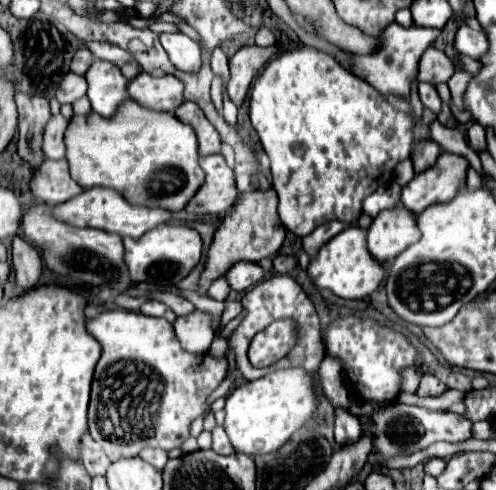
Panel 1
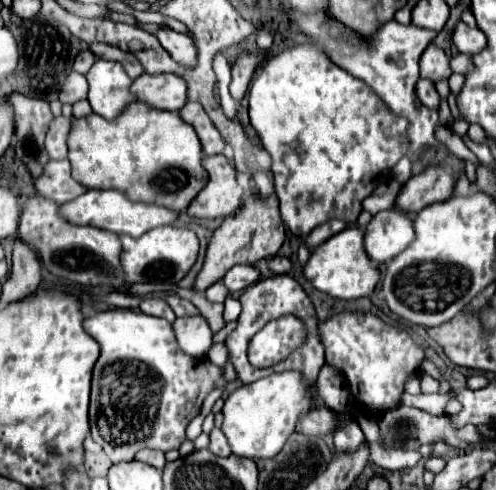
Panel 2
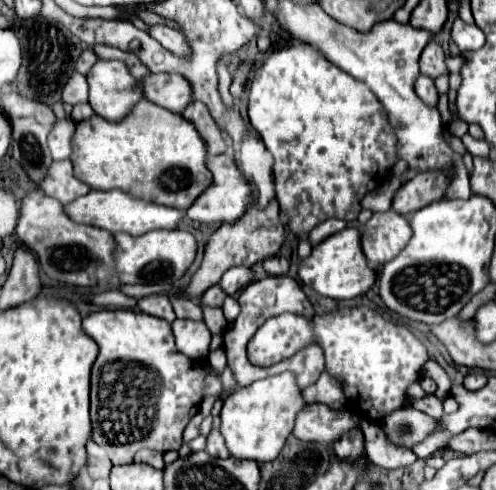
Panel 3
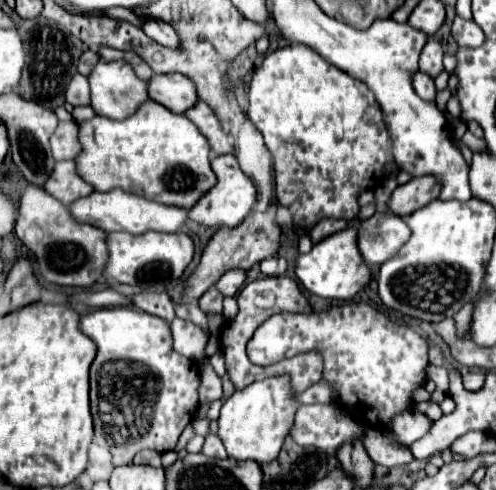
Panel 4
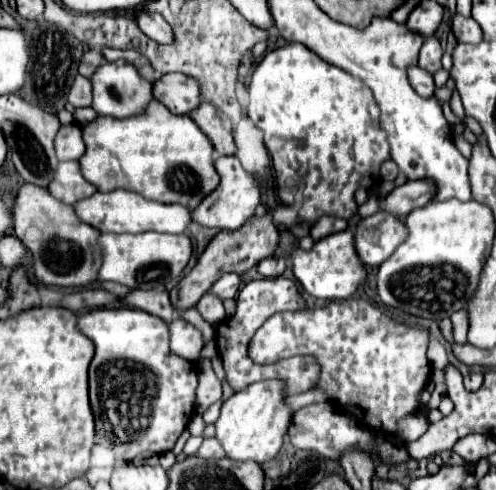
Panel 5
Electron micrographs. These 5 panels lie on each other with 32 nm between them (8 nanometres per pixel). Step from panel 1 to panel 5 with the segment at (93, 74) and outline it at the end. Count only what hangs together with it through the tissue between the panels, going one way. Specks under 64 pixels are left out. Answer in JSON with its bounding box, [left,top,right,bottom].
[92,60,154,118]

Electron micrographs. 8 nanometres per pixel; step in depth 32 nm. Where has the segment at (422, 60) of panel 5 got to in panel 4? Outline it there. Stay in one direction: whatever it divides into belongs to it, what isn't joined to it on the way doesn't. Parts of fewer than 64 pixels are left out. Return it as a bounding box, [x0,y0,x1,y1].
[420,38,444,78]

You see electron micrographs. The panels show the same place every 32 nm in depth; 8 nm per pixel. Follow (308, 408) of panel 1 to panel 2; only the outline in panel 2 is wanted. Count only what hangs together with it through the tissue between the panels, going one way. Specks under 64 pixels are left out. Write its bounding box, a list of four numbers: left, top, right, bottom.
[222,370,312,458]

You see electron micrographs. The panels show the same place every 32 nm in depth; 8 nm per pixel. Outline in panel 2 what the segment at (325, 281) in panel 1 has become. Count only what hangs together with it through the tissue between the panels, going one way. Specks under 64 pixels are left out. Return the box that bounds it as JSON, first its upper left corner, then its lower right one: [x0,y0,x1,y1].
[302,226,380,300]

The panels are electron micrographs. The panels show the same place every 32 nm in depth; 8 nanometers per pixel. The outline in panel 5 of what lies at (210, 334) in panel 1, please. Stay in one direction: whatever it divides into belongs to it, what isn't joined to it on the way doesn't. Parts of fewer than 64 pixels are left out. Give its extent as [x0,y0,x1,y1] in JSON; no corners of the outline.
[170,318,202,362]

